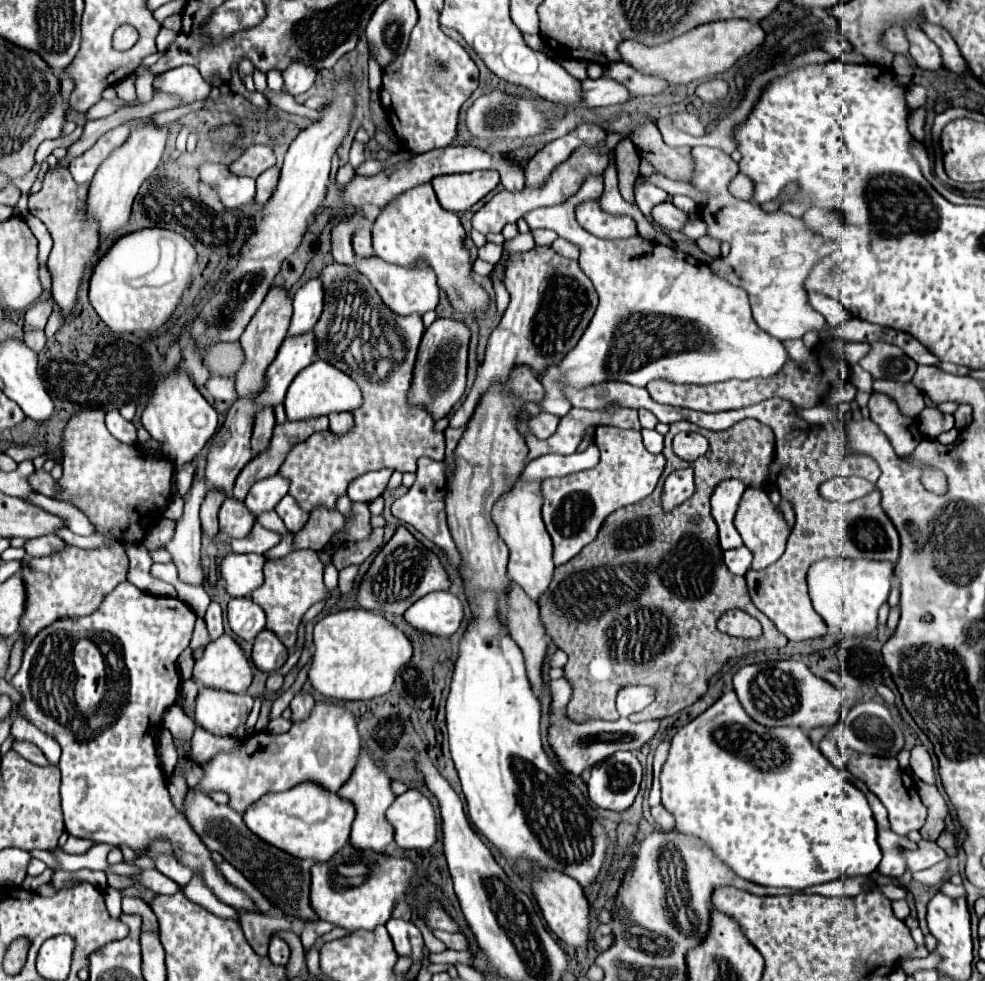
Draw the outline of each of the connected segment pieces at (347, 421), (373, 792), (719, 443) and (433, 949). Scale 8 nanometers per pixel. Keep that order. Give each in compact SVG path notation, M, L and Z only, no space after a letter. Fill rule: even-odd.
M331 412L329 414L329 426L335 432L347 432L347 428L353 424L353 418L349 412Z
M361 754L353 776L337 792L341 798L349 800L355 806L355 812L357 812L355 820L353 820L353 828L351 828L351 840L349 840L353 848L363 848L363 850L373 850L373 852L379 852L379 854L387 854L387 848L393 842L393 828L385 820L385 810L395 800L395 794L391 792L389 784L391 784L391 780L385 774L385 770L381 770L375 764L373 758L369 758L367 754Z
M749 418L741 420L739 424L723 432L711 432L691 422L671 424L663 448L663 456L667 464L653 494L633 506L615 510L605 520L605 526L601 526L597 538L589 546L585 546L585 550L581 550L577 558L555 568L549 588L539 598L539 610L541 610L541 624L545 626L545 632L557 644L557 648L561 648L569 656L567 664L563 666L563 676L567 678L567 682L571 682L573 688L571 700L567 704L569 720L573 722L587 722L593 718L619 720L619 712L615 708L615 696L623 686L629 684L647 684L657 690L655 702L645 710L629 716L631 722L643 722L653 718L661 720L673 716L683 708L691 706L693 702L697 702L707 692L709 678L717 674L727 660L757 650L783 648L787 644L787 638L779 630L775 630L773 622L753 606L747 592L745 578L731 574L723 564L723 550L719 546L717 524L709 514L711 492L721 480L739 478L753 488L763 486L767 482L767 474L769 474L767 470L773 460L773 450L775 450L773 430L769 430L769 426L757 420L749 420ZM681 430L703 434L709 440L709 452L693 462L695 494L689 500L685 500L681 506L677 506L673 512L663 512L661 490L665 478L677 468L687 468L687 462L675 456L671 450L671 440ZM695 518L699 518L699 524L693 522ZM731 608L739 608L751 614L753 618L757 618L763 626L763 636L759 640L743 640L719 632L717 620L723 612ZM593 660L605 660L603 664L609 666L589 666L595 664Z
M417 918L414 923L421 931L424 943L431 953L439 953L439 950L442 951L447 949L443 942L435 938L422 918Z

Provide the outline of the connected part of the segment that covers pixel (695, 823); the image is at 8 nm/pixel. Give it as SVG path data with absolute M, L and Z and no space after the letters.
M735 692L723 694L711 708L707 708L701 716L697 716L689 724L685 724L673 736L669 758L667 758L667 762L663 764L663 770L661 770L661 798L663 798L663 806L675 816L679 832L701 838L741 878L763 884L763 886L787 886L787 888L803 890L807 886L831 882L831 880L837 880L837 878L843 878L843 876L867 876L867 874L875 872L879 862L881 862L881 848L877 844L875 820L873 820L873 812L867 804L865 794L861 790L857 790L851 782L847 782L843 772L839 768L835 768L819 752L819 748L815 748L811 744L807 734L801 732L799 728L787 728L787 726L767 728L767 726L761 726L755 720L751 720L747 716L747 712L743 710L743 706L739 704Z

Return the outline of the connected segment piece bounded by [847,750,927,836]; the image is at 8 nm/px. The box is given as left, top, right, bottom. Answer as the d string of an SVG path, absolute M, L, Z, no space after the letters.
M849 750L847 756L847 770L853 774L855 770L855 778L863 780L865 786L885 804L885 808L889 810L889 822L891 822L891 830L907 836L911 830L921 830L927 818L927 808L923 806L917 788L911 780L911 776L905 776L905 772L901 770L901 766L897 764L897 758L873 758L873 756L861 756L855 754L855 751Z

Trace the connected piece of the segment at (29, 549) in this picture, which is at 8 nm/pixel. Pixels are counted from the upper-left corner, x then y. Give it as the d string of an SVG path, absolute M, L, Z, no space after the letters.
M49 534L49 536L41 536L41 538L31 538L25 542L25 552L29 556L47 556L59 548L63 548L65 542L55 536L55 534Z

